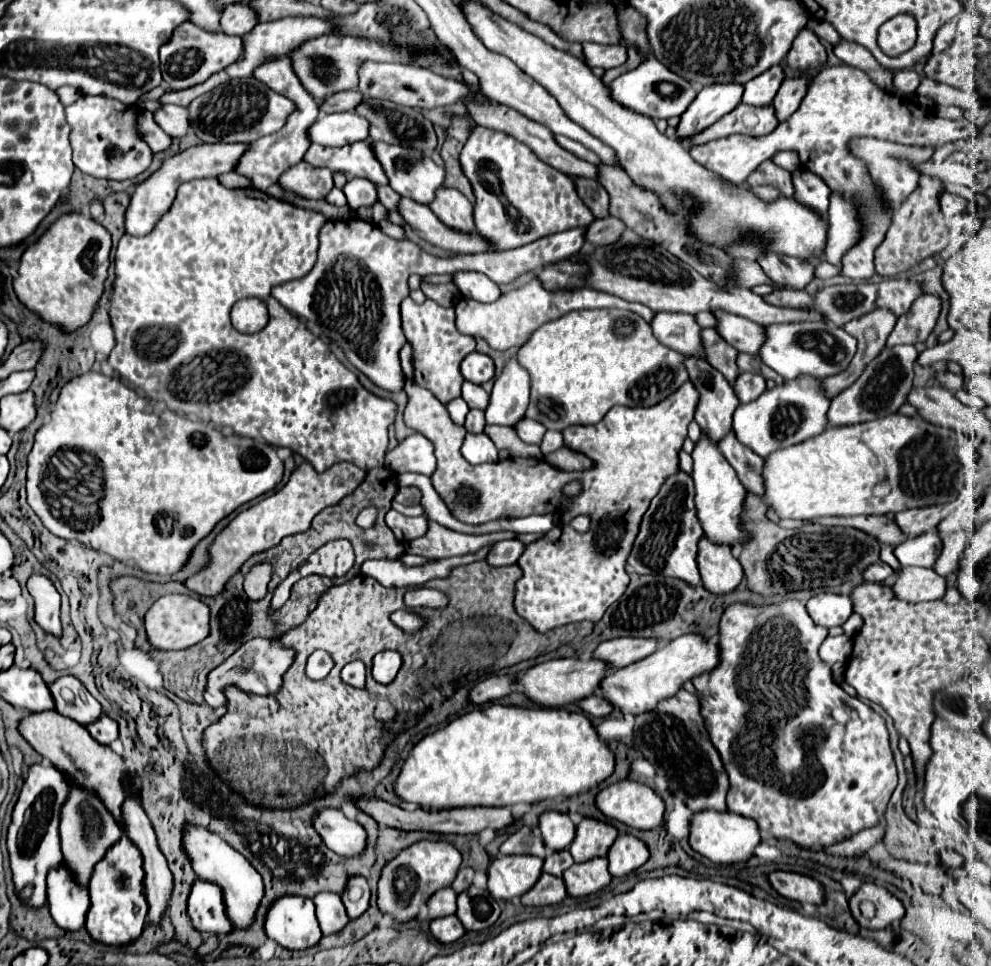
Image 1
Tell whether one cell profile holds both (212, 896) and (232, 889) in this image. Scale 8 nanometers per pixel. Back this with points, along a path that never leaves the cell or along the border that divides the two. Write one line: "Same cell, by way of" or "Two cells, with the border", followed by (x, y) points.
Two cells, with the border (197, 878), (214, 881), (215, 884), (222, 888), (223, 900), (226, 901), (226, 913), (234, 927)

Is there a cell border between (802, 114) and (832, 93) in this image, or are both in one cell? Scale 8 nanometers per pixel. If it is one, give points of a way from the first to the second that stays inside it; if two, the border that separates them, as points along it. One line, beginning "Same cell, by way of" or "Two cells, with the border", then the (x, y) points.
Same cell, by way of (814, 107)

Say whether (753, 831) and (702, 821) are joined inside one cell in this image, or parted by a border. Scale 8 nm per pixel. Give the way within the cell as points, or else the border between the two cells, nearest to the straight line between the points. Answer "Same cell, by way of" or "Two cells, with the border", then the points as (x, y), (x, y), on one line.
Same cell, by way of (717, 826)

